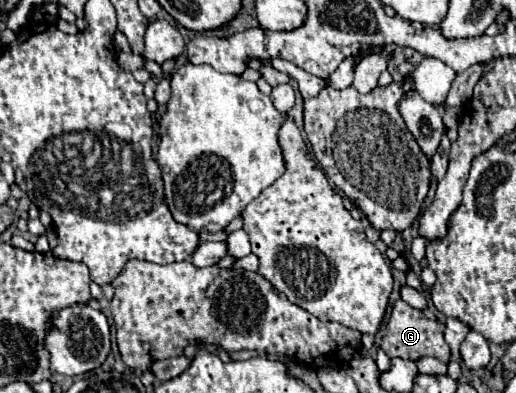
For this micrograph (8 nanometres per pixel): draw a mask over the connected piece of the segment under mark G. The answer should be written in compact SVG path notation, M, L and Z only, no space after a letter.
M398 300L392 308L392 316L388 320L388 330L384 336L384 352L390 358L404 358L404 360L420 360L422 356L434 356L440 362L448 364L450 346L444 340L444 324L438 320L430 320L424 316L424 312L408 306L406 302Z

